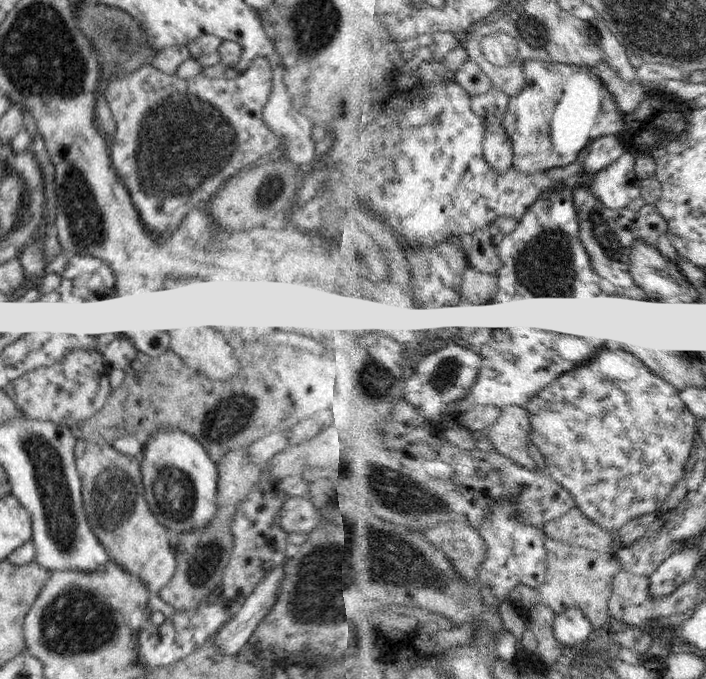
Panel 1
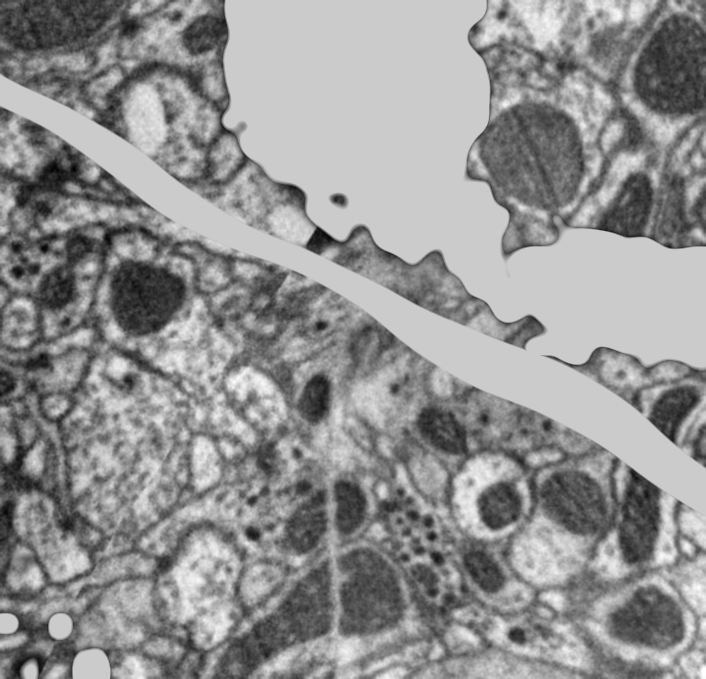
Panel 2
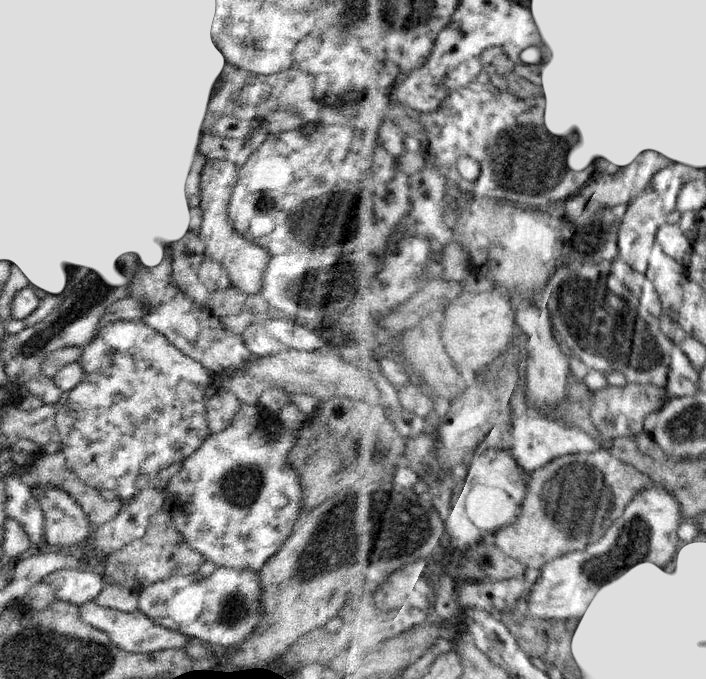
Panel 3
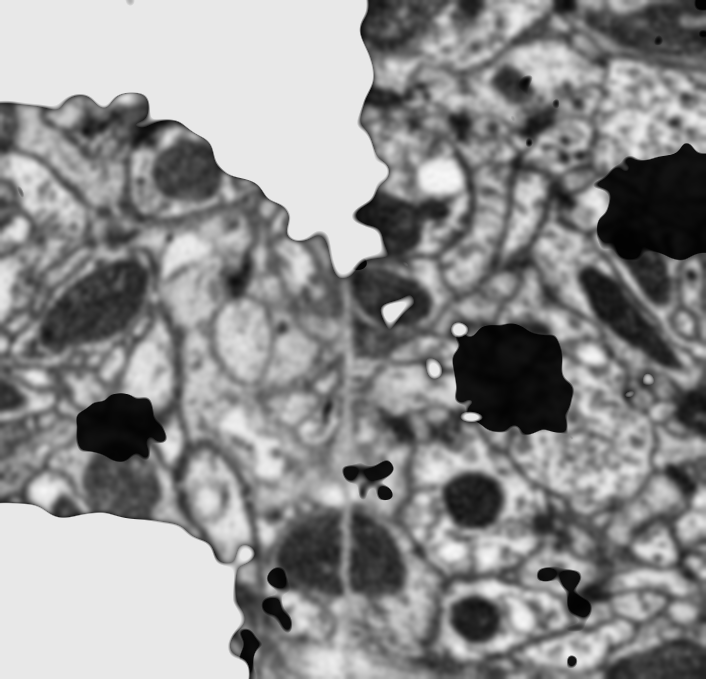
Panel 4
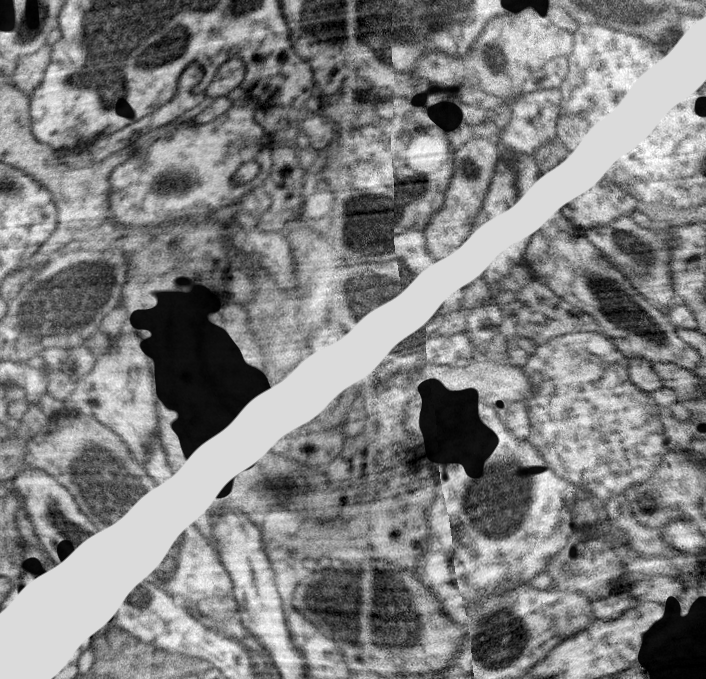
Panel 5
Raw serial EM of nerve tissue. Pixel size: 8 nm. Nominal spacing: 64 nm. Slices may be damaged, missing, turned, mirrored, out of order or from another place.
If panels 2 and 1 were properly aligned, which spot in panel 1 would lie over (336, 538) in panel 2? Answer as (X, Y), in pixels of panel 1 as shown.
(352, 497)

